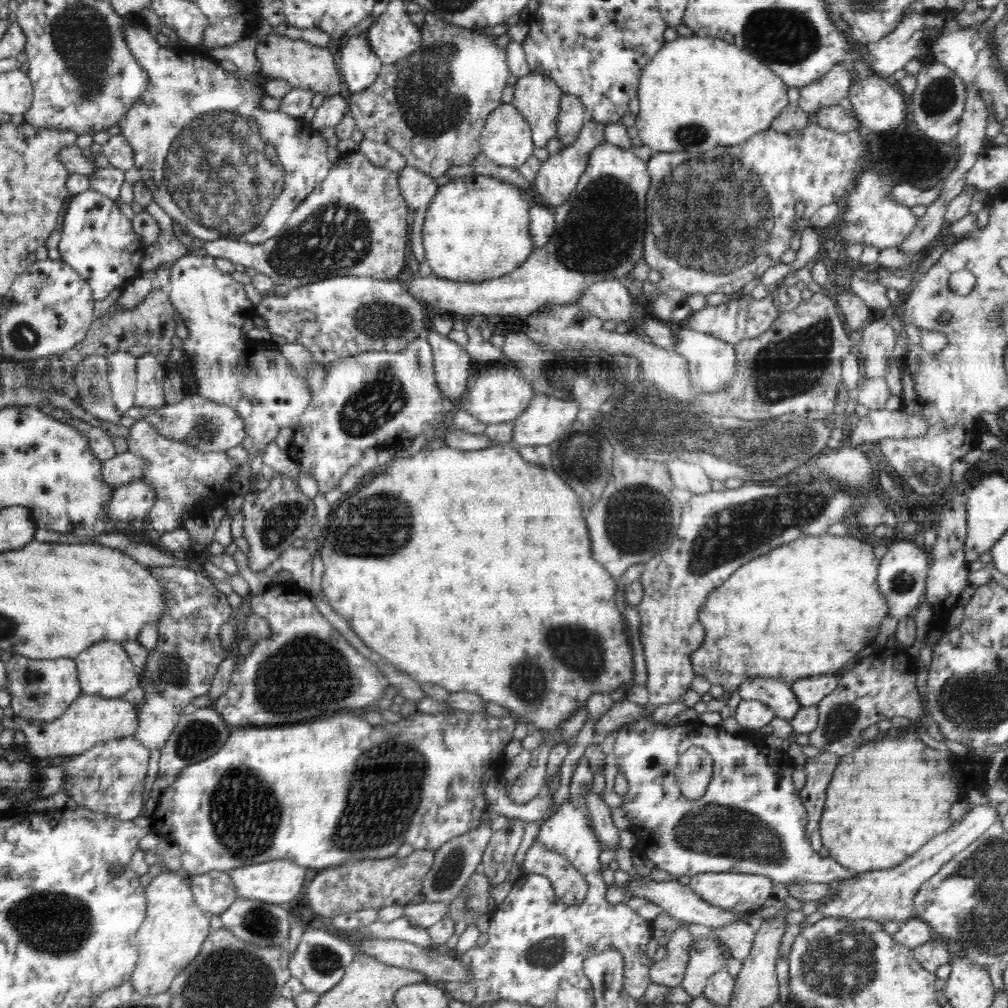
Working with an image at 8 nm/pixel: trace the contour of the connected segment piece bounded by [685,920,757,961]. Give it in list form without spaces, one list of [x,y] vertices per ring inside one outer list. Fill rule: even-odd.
[[[741,920],[722,928],[710,928],[703,924],[685,924],[685,926],[690,929],[693,941],[710,938],[724,942],[730,948],[732,957],[740,961],[746,960],[750,955],[757,932],[757,928]]]

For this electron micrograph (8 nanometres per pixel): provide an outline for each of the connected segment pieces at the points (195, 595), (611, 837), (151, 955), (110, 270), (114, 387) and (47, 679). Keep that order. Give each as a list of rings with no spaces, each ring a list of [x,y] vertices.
[[[150,567],[154,577],[160,581],[160,585],[166,589],[164,601],[167,609],[160,622],[158,642],[154,649],[149,651],[146,660],[146,672],[142,676],[142,689],[144,689],[144,702],[138,708],[138,728],[133,737],[141,742],[148,750],[161,750],[172,734],[179,721],[179,716],[184,714],[184,708],[198,696],[209,692],[213,680],[220,666],[226,658],[227,649],[222,646],[220,640],[220,628],[234,616],[234,610],[226,600],[226,594],[222,593],[208,577],[202,573],[196,573],[188,567]]]
[[[586,789],[583,798],[584,803],[588,806],[588,813],[590,813],[593,823],[592,827],[599,837],[602,850],[609,850],[616,854],[616,850],[620,846],[620,831],[613,822],[612,809],[593,789]]]
[[[164,869],[145,888],[145,897],[145,919],[135,936],[139,959],[130,983],[137,993],[152,996],[169,990],[174,977],[196,958],[211,932],[210,918],[196,904],[186,875]]]
[[[88,189],[69,198],[62,216],[60,259],[86,279],[94,300],[104,300],[112,290],[126,288],[142,274],[140,261],[144,258],[145,246],[133,231],[131,220],[120,213],[116,201]]]
[[[114,352],[107,357],[108,382],[114,404],[120,413],[126,414],[135,406],[135,382],[137,358],[128,352]]]
[[[20,654],[6,662],[7,684],[4,689],[12,695],[14,715],[36,721],[51,721],[62,716],[83,692],[78,678],[77,664],[73,658],[32,660]]]

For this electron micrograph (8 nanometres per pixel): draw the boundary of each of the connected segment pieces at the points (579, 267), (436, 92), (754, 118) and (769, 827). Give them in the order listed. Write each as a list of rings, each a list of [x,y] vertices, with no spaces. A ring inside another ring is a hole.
[[[608,141],[598,143],[590,151],[586,170],[577,182],[562,208],[555,207],[555,231],[550,240],[540,248],[532,251],[519,267],[507,275],[484,282],[460,282],[440,278],[434,274],[422,275],[417,267],[403,284],[409,293],[419,302],[430,304],[442,314],[464,314],[471,317],[478,315],[512,316],[516,320],[526,317],[540,306],[551,303],[563,305],[576,303],[590,284],[605,280],[622,280],[623,276],[630,276],[633,266],[643,260],[643,238],[645,237],[647,192],[651,185],[651,178],[644,160],[632,153],[631,149],[616,146]]]
[[[430,12],[424,13],[424,21],[419,27],[421,32],[421,43],[419,49],[410,53],[404,60],[398,60],[391,65],[383,65],[378,78],[370,84],[365,91],[356,92],[348,96],[349,112],[355,120],[355,130],[360,131],[366,140],[375,140],[382,144],[387,144],[390,148],[397,150],[407,160],[407,165],[424,172],[424,174],[436,179],[446,173],[451,166],[464,166],[481,152],[479,138],[482,128],[486,124],[486,119],[490,113],[498,108],[502,102],[502,91],[508,85],[510,78],[510,69],[508,69],[508,58],[506,57],[506,49],[500,48],[494,41],[494,35],[486,35],[482,29],[467,29],[458,25],[445,23]]]
[[[679,36],[666,41],[648,61],[639,76],[637,96],[639,113],[635,126],[638,137],[652,153],[688,152],[692,156],[711,151],[718,144],[734,146],[752,138],[754,134],[771,128],[771,122],[789,103],[789,86],[754,54],[706,36]]]
[[[640,718],[629,724],[628,728],[618,730],[613,753],[617,768],[628,779],[621,808],[630,819],[628,829],[639,841],[638,852],[652,860],[656,869],[666,871],[674,880],[708,872],[736,872],[766,876],[773,885],[788,882],[830,884],[858,876],[858,872],[843,868],[832,857],[822,858],[813,851],[804,831],[808,814],[799,797],[799,789],[792,783],[794,764],[784,751],[754,744],[753,740],[744,740],[740,734],[727,732],[713,723],[708,726],[666,728],[658,726],[651,718]],[[690,747],[702,747],[713,758],[710,786],[696,800],[682,795],[675,775],[679,756]]]

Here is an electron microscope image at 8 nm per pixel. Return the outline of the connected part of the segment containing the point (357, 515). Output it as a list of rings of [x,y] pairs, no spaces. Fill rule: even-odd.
[[[500,444],[477,451],[459,451],[443,446],[421,450],[406,458],[396,458],[384,468],[374,471],[374,475],[375,478],[367,486],[353,496],[349,494],[342,498],[331,512],[325,528],[324,542],[318,553],[325,566],[321,576],[322,592],[332,609],[349,622],[349,627],[366,642],[368,648],[382,654],[390,664],[414,676],[416,682],[437,684],[450,692],[476,693],[485,701],[497,702],[511,714],[524,718],[530,728],[542,729],[548,733],[548,740],[532,751],[530,766],[512,782],[507,791],[512,802],[518,805],[527,804],[539,795],[545,784],[550,749],[562,743],[559,728],[562,722],[577,713],[595,692],[610,694],[622,684],[633,680],[634,660],[626,636],[628,627],[616,607],[614,597],[618,580],[609,576],[602,564],[592,562],[590,535],[576,492],[568,488],[554,470],[546,470],[544,466],[540,468],[540,465],[527,462],[518,450],[514,451]],[[568,630],[580,630],[580,634],[560,634]]]

